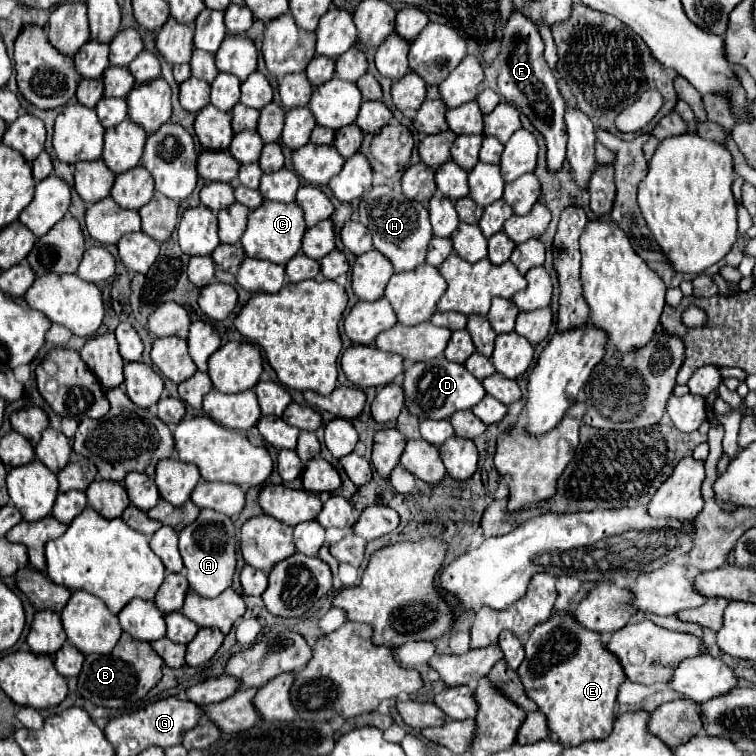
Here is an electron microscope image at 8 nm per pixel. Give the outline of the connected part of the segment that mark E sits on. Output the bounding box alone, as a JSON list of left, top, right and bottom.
[517,611,627,745]

